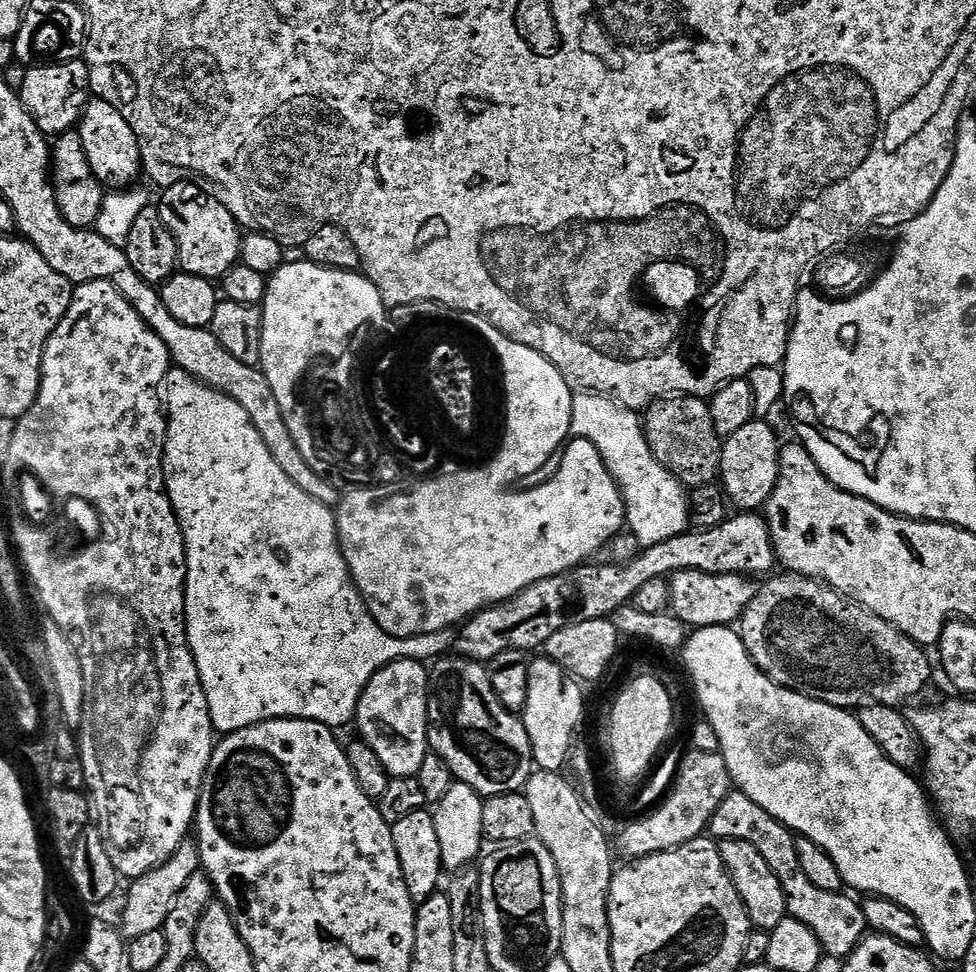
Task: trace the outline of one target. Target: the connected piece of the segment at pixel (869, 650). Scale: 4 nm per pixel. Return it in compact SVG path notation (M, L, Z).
M773 575L768 578L773 580L763 581L765 584L760 588L760 596L754 597L745 608L743 605L742 615L738 620L742 642L762 674L769 676L778 686L792 688L803 696L849 710L869 705L899 709L927 686L928 679L932 676L932 664L924 653L927 651L921 645L915 644L909 636L902 635L899 628L872 612L864 611L858 604L844 605L844 624L838 624L838 636L828 638L828 624L821 620L821 614L816 616L816 620L808 620L808 616L804 616L804 628L800 628L800 620L796 620L796 601L792 596L824 596L829 587L806 576L780 575L784 576Z

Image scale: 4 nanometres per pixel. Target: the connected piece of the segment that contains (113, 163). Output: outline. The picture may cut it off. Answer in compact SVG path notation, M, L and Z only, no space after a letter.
M89 99L84 108L84 115L80 117L78 131L82 150L101 185L112 190L123 190L139 181L136 179L140 176L142 157L138 138L134 130L130 130L130 122L126 122L126 118L122 118L122 114L118 114L118 110L110 106L110 102Z

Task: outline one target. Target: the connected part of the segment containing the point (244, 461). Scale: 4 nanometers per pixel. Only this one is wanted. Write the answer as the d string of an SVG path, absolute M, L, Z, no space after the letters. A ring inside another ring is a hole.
M172 366L164 376L162 404L166 409L169 431L164 439L164 481L184 535L188 567L184 583L184 625L188 627L188 645L198 666L202 690L210 706L212 727L217 733L237 732L255 724L262 724L265 720L281 718L313 720L325 724L327 728L340 730L343 724L351 725L355 721L356 707L360 704L370 678L374 678L378 670L396 660L428 662L433 658L443 657L455 645L457 633L452 628L443 628L425 636L414 636L410 640L399 640L396 636L386 634L386 630L382 630L382 626L374 622L370 610L364 605L360 591L352 580L352 572L340 549L340 536L336 533L336 512L329 505L318 502L318 498L310 498L306 490L298 490L298 486L294 486L294 482L286 478L286 473L278 466L278 462L274 462L274 454L266 450L262 434L258 434L254 422L250 422L250 414L246 414L246 410L242 410L242 406L238 406L234 398L222 394L208 384L203 384L201 380L186 374L181 368Z

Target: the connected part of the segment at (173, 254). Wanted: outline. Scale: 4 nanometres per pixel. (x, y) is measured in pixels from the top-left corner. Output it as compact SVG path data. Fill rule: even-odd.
M149 206L142 210L142 214L138 214L134 227L130 230L130 238L123 250L128 256L130 266L134 266L134 270L138 270L138 274L147 284L162 285L159 289L162 302L166 306L166 310L170 310L170 314L174 314L174 318L178 322L182 322L182 326L208 328L211 325L218 303L217 285L201 276L192 276L183 270L177 271L180 263L178 246L171 230L160 221L159 207ZM174 270L177 271L177 276L172 276Z

